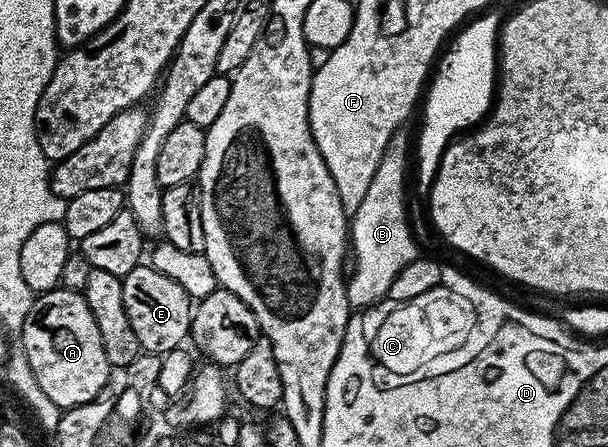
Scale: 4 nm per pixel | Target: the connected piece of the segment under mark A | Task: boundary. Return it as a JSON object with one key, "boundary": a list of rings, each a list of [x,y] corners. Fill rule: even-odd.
{"boundary":[[[59,285],[53,291],[41,292],[35,298],[32,309],[28,309],[28,317],[24,317],[20,338],[21,354],[26,356],[36,381],[40,381],[40,389],[44,389],[44,393],[48,393],[48,397],[52,397],[60,409],[90,403],[105,392],[102,390],[110,379],[112,368],[104,353],[104,341],[100,341],[100,329],[96,329],[96,317],[92,317],[92,309],[88,309],[88,301],[81,291],[70,291]]]}

